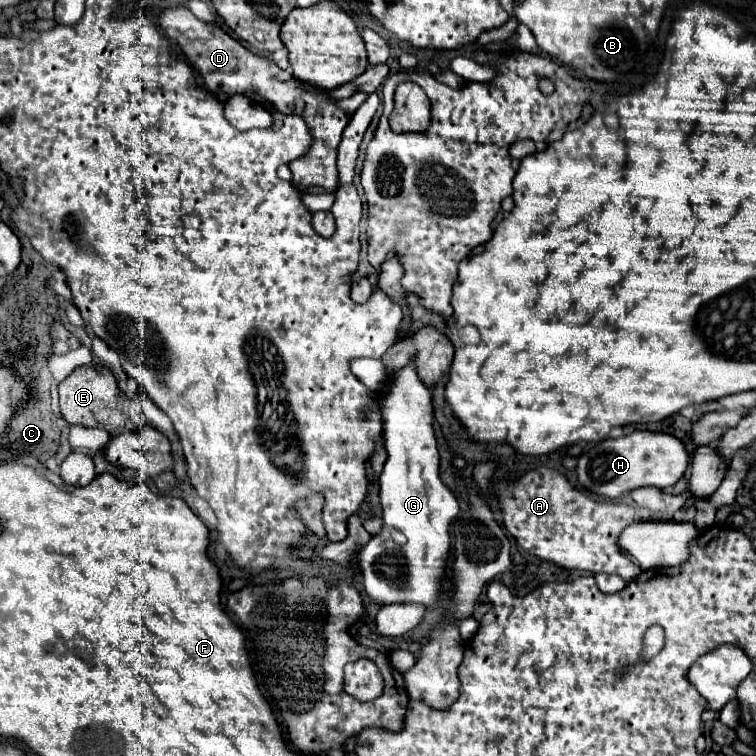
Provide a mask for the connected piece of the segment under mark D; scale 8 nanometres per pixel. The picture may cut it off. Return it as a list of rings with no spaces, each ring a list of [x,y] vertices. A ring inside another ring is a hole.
[[[174,6],[160,14],[160,26],[170,40],[174,40],[190,64],[200,72],[204,78],[206,88],[212,94],[256,94],[268,100],[278,112],[282,114],[298,114],[306,120],[312,132],[312,146],[310,154],[290,162],[292,170],[292,186],[300,194],[332,194],[338,188],[338,172],[336,172],[336,148],[340,144],[342,130],[346,128],[350,116],[358,106],[366,100],[366,94],[358,92],[344,100],[334,100],[328,96],[326,90],[306,84],[292,74],[284,74],[276,62],[264,56],[256,56],[246,50],[238,40],[228,36],[218,24],[208,24],[192,14],[186,6]]]

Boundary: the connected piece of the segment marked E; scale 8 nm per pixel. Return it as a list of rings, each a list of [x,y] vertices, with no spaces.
[[[104,364],[78,366],[70,376],[66,376],[58,384],[58,394],[60,394],[60,410],[68,424],[80,424],[88,428],[102,428],[114,432],[118,428],[124,428],[128,420],[130,402],[124,402],[112,372]]]

